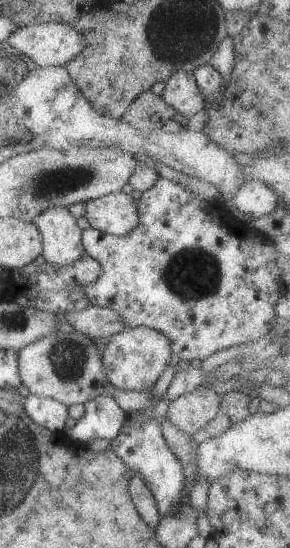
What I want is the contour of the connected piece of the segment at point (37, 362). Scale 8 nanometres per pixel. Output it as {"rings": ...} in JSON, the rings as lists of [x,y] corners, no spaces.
{"rings":[[[56,328],[56,331],[40,337],[34,343],[29,343],[17,353],[21,384],[30,394],[54,399],[65,406],[83,404],[98,395],[109,394],[126,414],[146,409],[150,403],[150,388],[144,391],[120,391],[112,387],[104,375],[100,354],[96,351],[92,340],[73,330],[64,333]]]}

